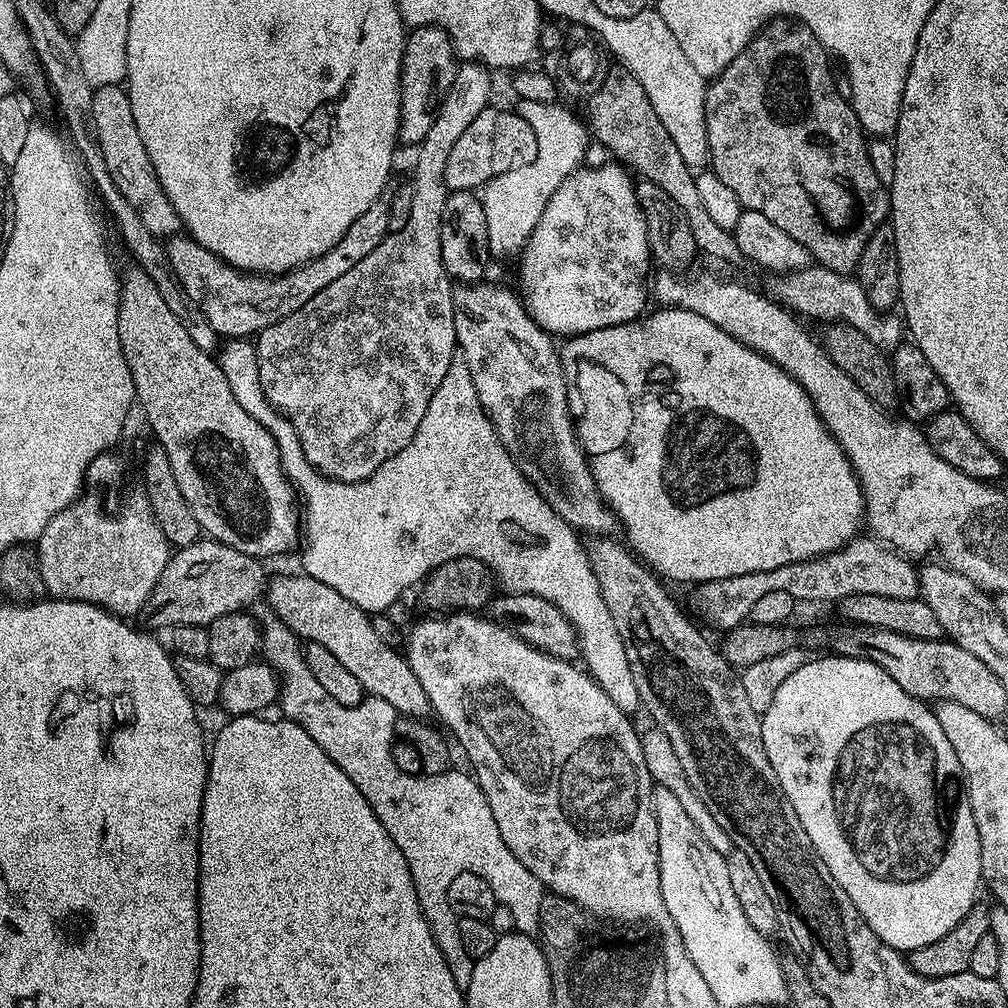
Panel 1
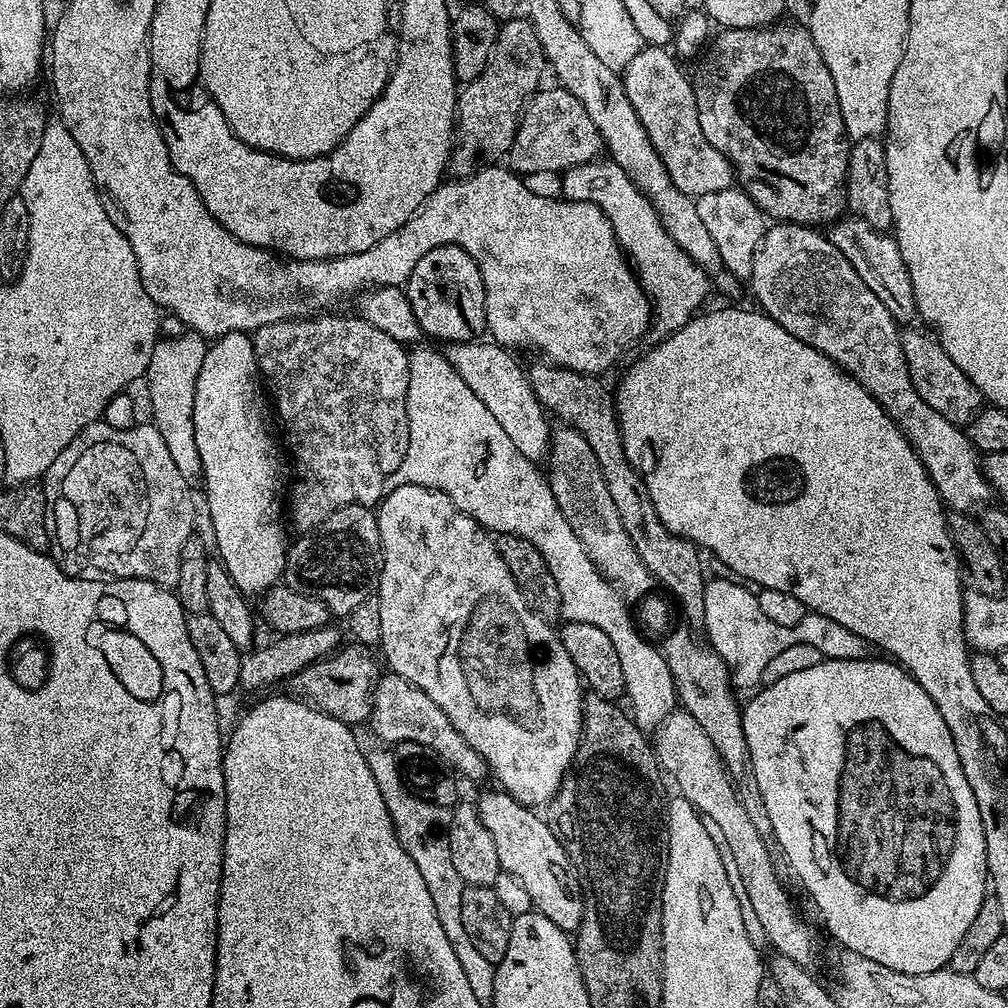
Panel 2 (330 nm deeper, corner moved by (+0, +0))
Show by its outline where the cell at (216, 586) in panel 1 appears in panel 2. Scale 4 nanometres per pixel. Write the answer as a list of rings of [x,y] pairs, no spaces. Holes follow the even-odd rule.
[[[351,504],[350,506],[335,508],[332,514],[326,518],[326,522],[320,524],[318,535],[320,535],[320,537],[318,537],[317,540],[308,540],[312,538],[300,538],[304,540],[298,541],[297,544],[295,541],[295,543],[289,547],[282,577],[283,583],[290,590],[298,590],[298,594],[306,594],[310,598],[322,602],[328,607],[328,611],[333,617],[340,616],[340,618],[346,618],[354,610],[354,606],[360,605],[361,602],[366,602],[366,598],[377,591],[380,583],[380,531],[378,530],[378,522],[376,521],[376,512],[367,504]]]

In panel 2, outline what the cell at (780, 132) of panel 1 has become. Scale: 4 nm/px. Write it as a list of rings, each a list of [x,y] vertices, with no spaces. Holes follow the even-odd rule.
[[[777,22],[775,24],[769,24],[762,28],[726,28],[719,34],[720,37],[716,41],[713,39],[711,43],[707,45],[706,51],[703,53],[704,61],[700,64],[700,69],[697,70],[696,76],[691,77],[692,89],[694,90],[694,102],[696,103],[696,109],[698,110],[698,126],[702,130],[702,134],[706,134],[706,142],[710,142],[710,146],[714,146],[714,150],[718,150],[723,154],[728,161],[733,164],[734,176],[738,181],[739,187],[747,194],[751,200],[760,207],[761,212],[765,217],[771,218],[776,222],[783,222],[786,224],[803,224],[805,226],[831,226],[841,219],[845,215],[848,208],[848,150],[850,147],[850,141],[846,133],[844,133],[844,123],[842,122],[842,110],[838,110],[838,94],[834,90],[834,78],[830,78],[830,70],[826,70],[826,62],[822,62],[822,54],[818,54],[818,46],[814,46],[814,38],[811,32],[803,23],[800,24],[784,24],[785,22]]]

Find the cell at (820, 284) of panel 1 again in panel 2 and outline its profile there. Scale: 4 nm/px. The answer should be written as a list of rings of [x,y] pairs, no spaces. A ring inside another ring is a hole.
[[[905,331],[900,338],[900,345],[904,351],[904,361],[908,367],[908,373],[912,384],[923,398],[942,418],[946,418],[951,424],[967,426],[976,417],[982,408],[982,397],[980,392],[954,366],[954,362],[946,354],[944,348],[931,335],[923,336],[920,332]]]

